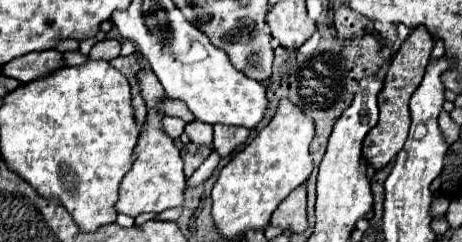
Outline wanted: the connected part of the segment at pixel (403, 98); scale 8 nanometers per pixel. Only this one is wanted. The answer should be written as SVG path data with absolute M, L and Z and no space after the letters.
M414 28L412 34L406 38L406 42L400 46L400 50L396 52L386 78L384 78L384 88L380 90L378 96L378 106L380 106L380 120L376 124L376 128L372 128L372 132L368 132L366 140L364 140L364 160L368 164L374 166L374 170L384 168L404 146L406 136L408 136L408 128L410 128L410 96L414 94L414 90L420 86L424 70L428 66L430 60L430 52L434 48L434 36L424 28Z

